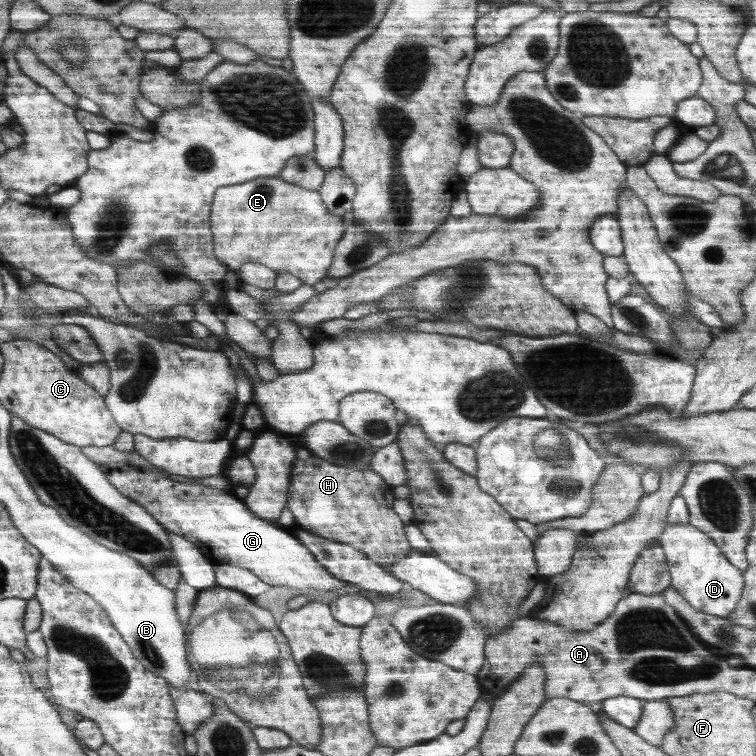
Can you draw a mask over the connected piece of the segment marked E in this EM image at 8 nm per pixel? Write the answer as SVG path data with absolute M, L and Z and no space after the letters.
M263 177L258 178L256 181L246 182L243 184L222 187L216 192L216 197L213 199L212 206L212 232L213 232L213 243L214 250L216 250L217 258L225 264L227 267L232 268L234 271L240 270L242 264L246 262L260 262L264 266L268 266L279 274L292 274L296 278L300 278L303 284L314 287L318 281L328 276L330 265L333 264L334 252L336 252L337 245L340 244L340 238L342 238L342 232L344 232L344 221L345 216L333 216L330 214L330 210L324 206L320 193L318 191L307 190L299 188L298 186L287 184L283 182L279 177Z

